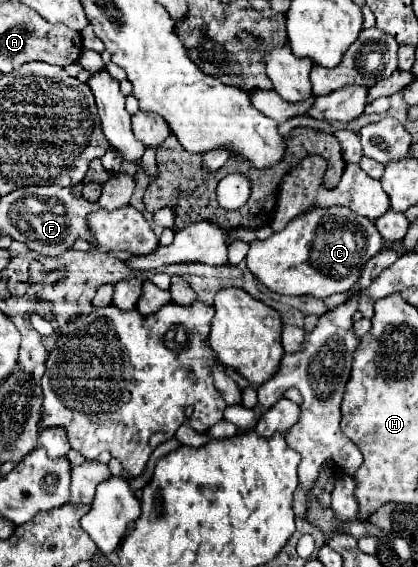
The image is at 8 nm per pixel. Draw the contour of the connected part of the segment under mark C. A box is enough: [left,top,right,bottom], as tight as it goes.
[247,208,383,298]

